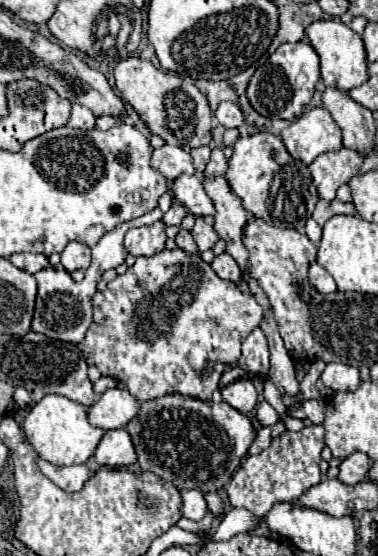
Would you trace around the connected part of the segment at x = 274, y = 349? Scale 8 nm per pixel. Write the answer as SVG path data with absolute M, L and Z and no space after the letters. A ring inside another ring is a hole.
M249 280L251 292L255 294L255 300L263 306L265 314L263 314L263 322L261 322L261 330L265 332L267 340L269 340L269 350L271 350L271 370L269 370L269 380L279 388L281 394L289 394L289 396L299 396L299 382L295 380L295 368L293 368L293 360L287 356L287 350L283 346L283 340L277 332L277 324L269 306L267 296L263 296L263 290L255 284L255 280Z

